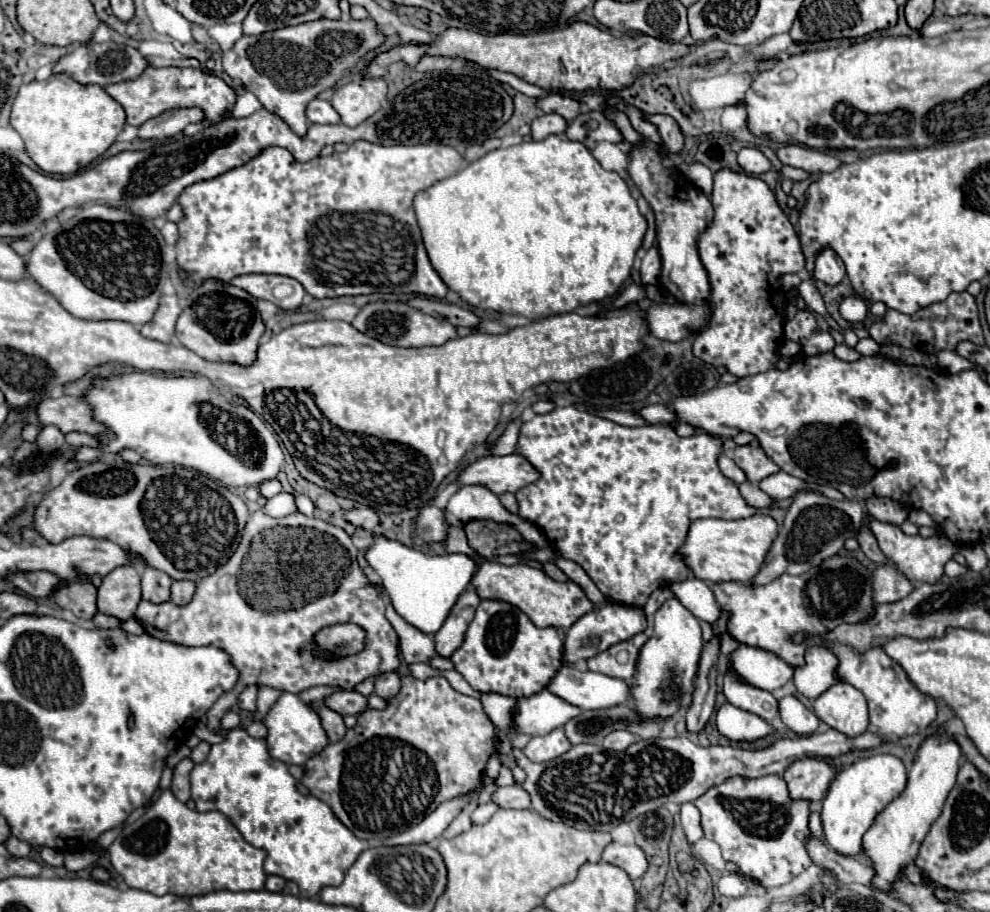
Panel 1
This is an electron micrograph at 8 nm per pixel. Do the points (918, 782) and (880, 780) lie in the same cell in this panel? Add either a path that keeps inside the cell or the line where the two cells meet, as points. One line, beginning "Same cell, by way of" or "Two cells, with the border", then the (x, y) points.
Two cells, with the border (861, 855), (863, 835), (874, 823), (875, 817), (905, 790), (908, 770)

